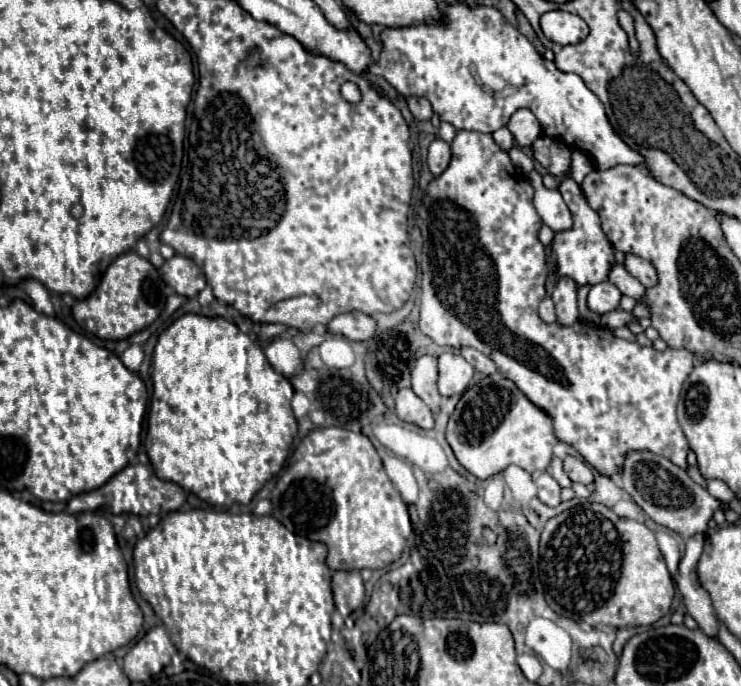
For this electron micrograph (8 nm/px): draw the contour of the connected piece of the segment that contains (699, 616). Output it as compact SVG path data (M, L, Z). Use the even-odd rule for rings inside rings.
M701 533L693 535L687 541L685 553L683 553L681 561L679 561L677 589L681 591L681 595L685 599L687 613L697 621L699 629L707 637L717 637L719 623L717 623L709 593L699 585L699 579L697 579L697 563L699 563L701 551L703 551L703 543L705 543L705 537Z

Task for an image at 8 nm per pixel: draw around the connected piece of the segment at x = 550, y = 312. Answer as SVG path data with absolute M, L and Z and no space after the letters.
M545 297L539 305L539 317L545 321L545 323L553 323L557 321L557 315L555 315L555 305L551 301L551 297Z

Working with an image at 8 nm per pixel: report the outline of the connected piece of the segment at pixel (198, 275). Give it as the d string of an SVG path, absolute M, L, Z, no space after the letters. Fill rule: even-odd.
M173 255L171 259L167 259L161 265L159 273L163 281L183 297L195 297L207 285L203 271L183 255Z

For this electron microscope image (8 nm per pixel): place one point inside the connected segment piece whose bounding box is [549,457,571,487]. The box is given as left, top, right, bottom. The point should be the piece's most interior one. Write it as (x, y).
(556, 470)

